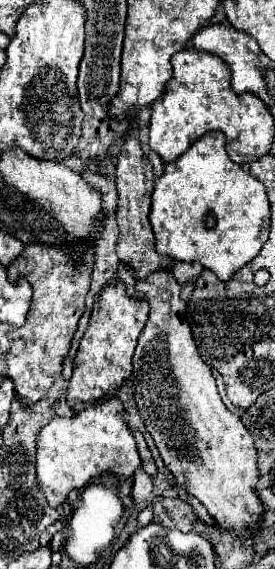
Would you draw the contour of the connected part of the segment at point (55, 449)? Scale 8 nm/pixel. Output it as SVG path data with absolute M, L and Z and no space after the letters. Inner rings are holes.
M112 397L102 403L88 405L74 417L54 417L38 435L36 473L40 489L50 507L58 507L68 499L68 493L82 489L102 473L114 473L120 481L130 479L140 467L140 457L132 431L124 421L120 399Z

